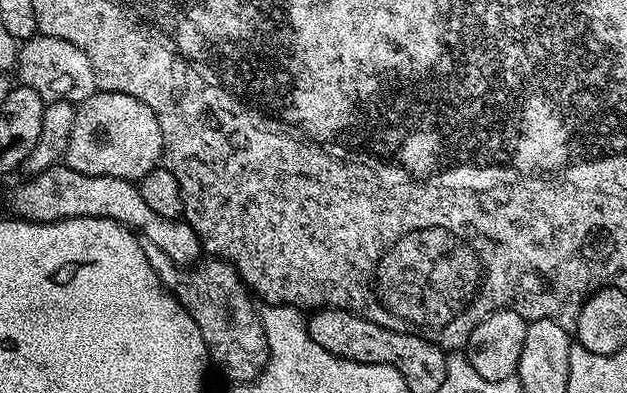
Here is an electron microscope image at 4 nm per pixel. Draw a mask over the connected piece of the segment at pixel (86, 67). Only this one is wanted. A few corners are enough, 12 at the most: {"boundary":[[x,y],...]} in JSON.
{"boundary":[[41,32],[21,43],[17,81],[46,102],[96,92],[88,56]]}

